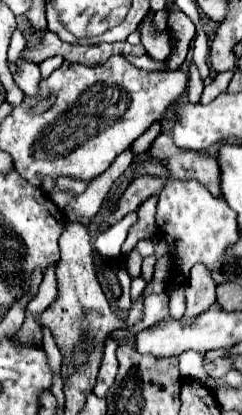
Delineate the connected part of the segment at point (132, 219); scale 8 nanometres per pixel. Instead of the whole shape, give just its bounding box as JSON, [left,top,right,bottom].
[94,213,136,257]

